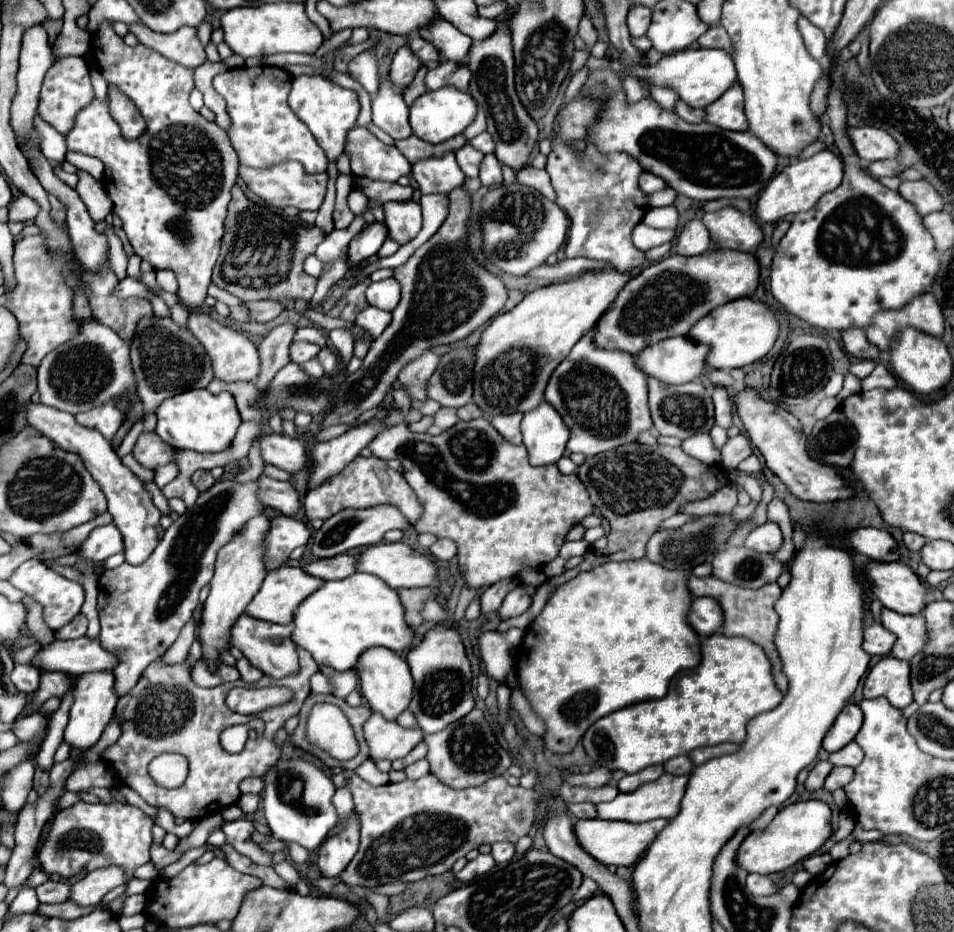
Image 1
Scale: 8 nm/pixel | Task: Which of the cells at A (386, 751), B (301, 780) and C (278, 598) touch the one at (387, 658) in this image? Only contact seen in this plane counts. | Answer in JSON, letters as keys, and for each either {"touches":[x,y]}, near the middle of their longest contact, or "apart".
{"A":{"touches":[383,717]},"B":"apart","C":"apart"}

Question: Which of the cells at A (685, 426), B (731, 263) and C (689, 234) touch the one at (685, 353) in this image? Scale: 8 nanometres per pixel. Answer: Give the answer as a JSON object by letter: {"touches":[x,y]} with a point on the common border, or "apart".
{"A":{"touches":[673,384]},"B":{"touches":[659,341]},"C":"apart"}

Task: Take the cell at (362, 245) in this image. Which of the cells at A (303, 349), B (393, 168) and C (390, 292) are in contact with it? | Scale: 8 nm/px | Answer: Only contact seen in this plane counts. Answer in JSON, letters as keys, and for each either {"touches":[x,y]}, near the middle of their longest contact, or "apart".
{"A":"apart","B":"apart","C":"apart"}

